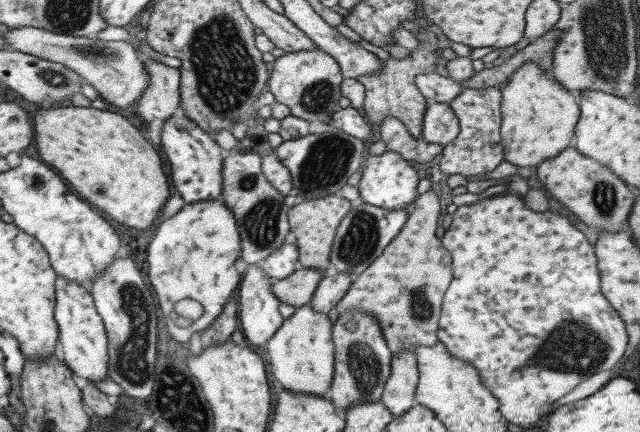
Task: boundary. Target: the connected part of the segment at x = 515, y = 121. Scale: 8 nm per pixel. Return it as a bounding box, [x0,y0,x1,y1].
[499,61,579,167]

